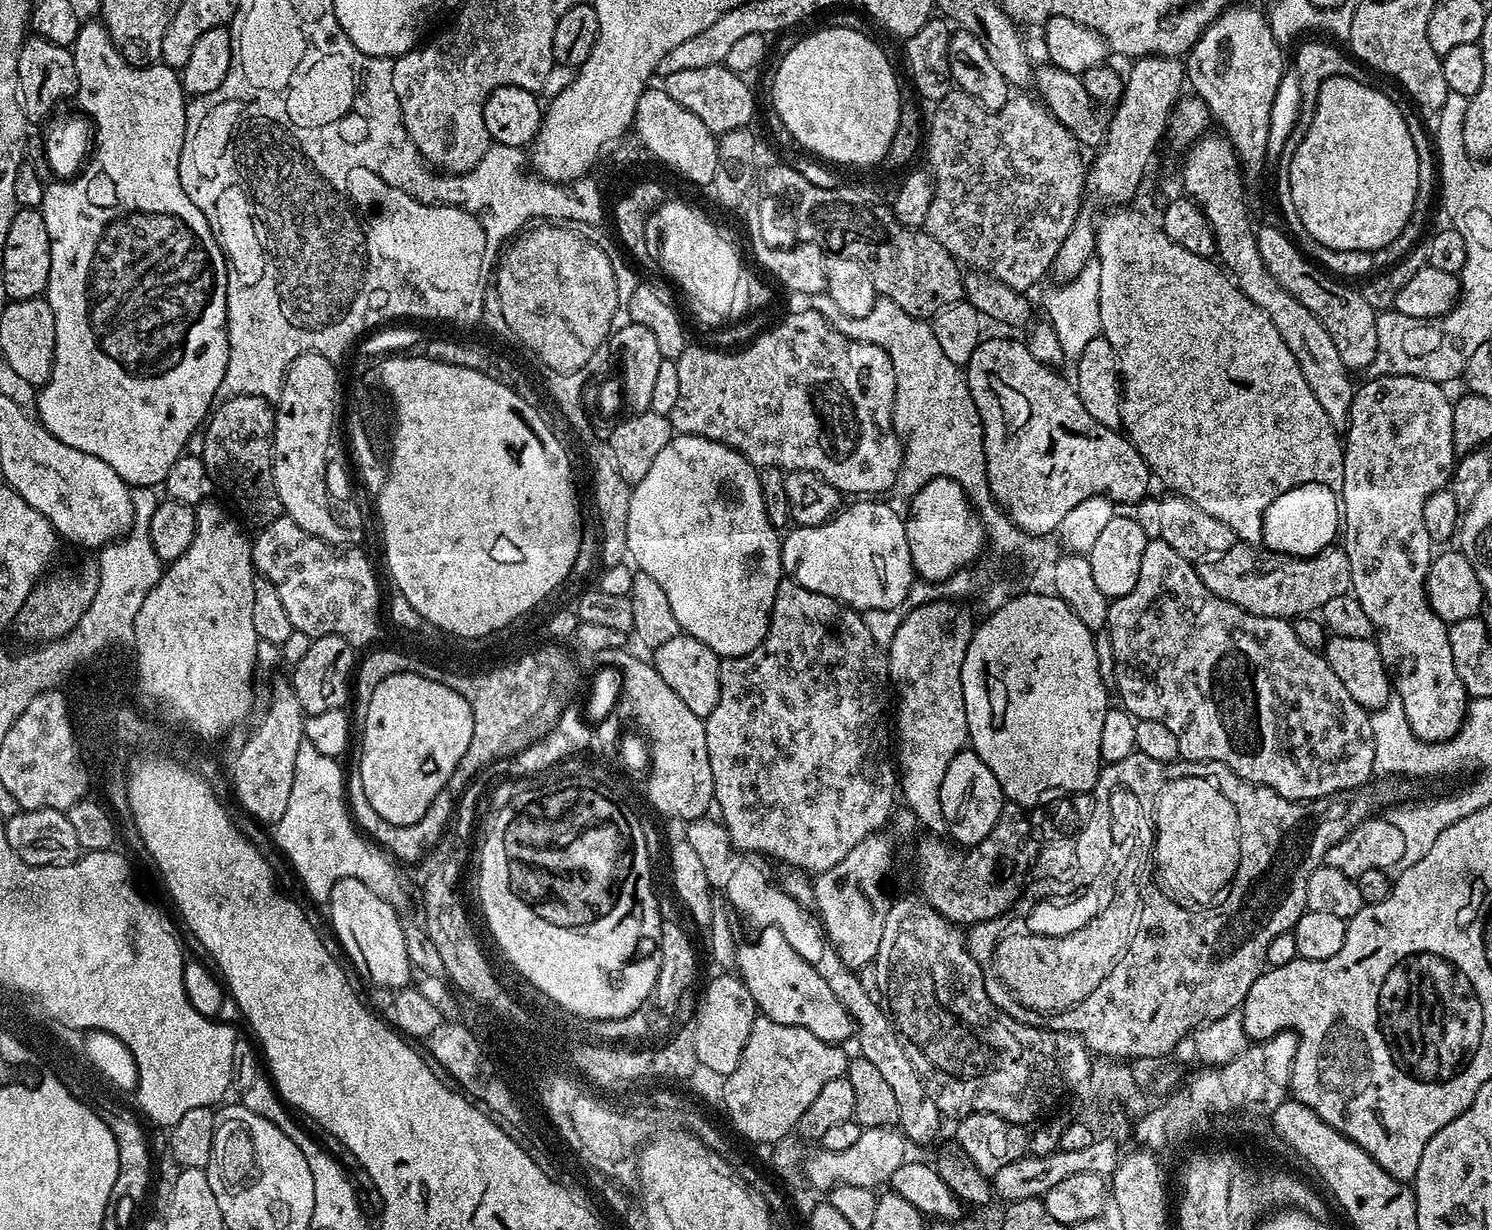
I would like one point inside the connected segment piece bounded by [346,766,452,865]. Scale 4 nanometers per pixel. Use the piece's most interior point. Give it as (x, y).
(409, 843)

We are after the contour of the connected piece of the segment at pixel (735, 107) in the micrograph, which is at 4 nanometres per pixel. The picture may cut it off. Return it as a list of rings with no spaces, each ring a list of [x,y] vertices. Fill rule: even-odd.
[[[715,64],[702,70],[678,70],[678,74],[663,77],[662,87],[674,102],[678,102],[678,106],[690,110],[690,114],[694,114],[702,126],[706,126],[713,134],[719,134],[751,125],[752,115],[756,112],[756,100],[744,80],[747,79],[741,73]]]

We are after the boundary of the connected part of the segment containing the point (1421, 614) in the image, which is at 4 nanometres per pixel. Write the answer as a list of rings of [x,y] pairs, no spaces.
[[[1377,376],[1368,378],[1368,381],[1357,387],[1352,405],[1350,406],[1350,418],[1346,429],[1346,439],[1343,441],[1344,450],[1344,481],[1340,502],[1342,505],[1342,547],[1348,555],[1350,562],[1350,574],[1352,575],[1351,595],[1356,597],[1362,610],[1366,612],[1366,618],[1370,618],[1374,629],[1374,639],[1380,648],[1384,659],[1384,665],[1388,667],[1389,673],[1394,681],[1397,699],[1402,702],[1406,718],[1412,732],[1422,741],[1428,743],[1440,743],[1450,740],[1459,735],[1464,721],[1467,719],[1468,695],[1464,683],[1458,678],[1458,672],[1454,670],[1454,654],[1450,654],[1450,638],[1448,637],[1448,625],[1442,618],[1434,614],[1434,610],[1428,604],[1428,568],[1434,559],[1434,541],[1430,534],[1426,534],[1426,526],[1422,522],[1422,506],[1428,496],[1441,491],[1451,481],[1452,470],[1458,459],[1452,441],[1454,422],[1452,421],[1453,401],[1448,400],[1441,385],[1435,384],[1433,380],[1423,380],[1413,376]]]

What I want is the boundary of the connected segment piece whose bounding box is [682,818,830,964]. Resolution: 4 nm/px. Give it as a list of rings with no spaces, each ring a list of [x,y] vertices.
[[[719,819],[689,820],[685,828],[688,829],[682,832],[683,839],[688,840],[690,846],[694,846],[694,851],[698,853],[698,859],[706,870],[706,878],[719,895],[721,892],[728,899],[729,906],[742,919],[757,924],[757,929],[760,930],[777,928],[786,938],[786,942],[790,942],[790,946],[798,950],[800,957],[811,964],[829,959],[830,945],[828,937],[824,935],[824,925],[805,905],[793,898],[791,892],[781,885],[780,889],[772,881],[772,872],[768,869],[769,861],[765,857],[733,848],[732,841],[729,840],[728,833],[724,831],[723,823]]]

